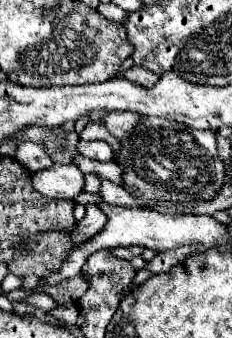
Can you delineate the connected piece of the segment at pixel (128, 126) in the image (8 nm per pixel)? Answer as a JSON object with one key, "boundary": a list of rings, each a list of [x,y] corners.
{"boundary":[[[110,112],[106,116],[102,116],[102,122],[104,122],[104,128],[116,136],[116,138],[126,138],[126,134],[130,134],[130,130],[134,130],[132,126],[138,124],[142,116],[134,114],[134,112]]]}

